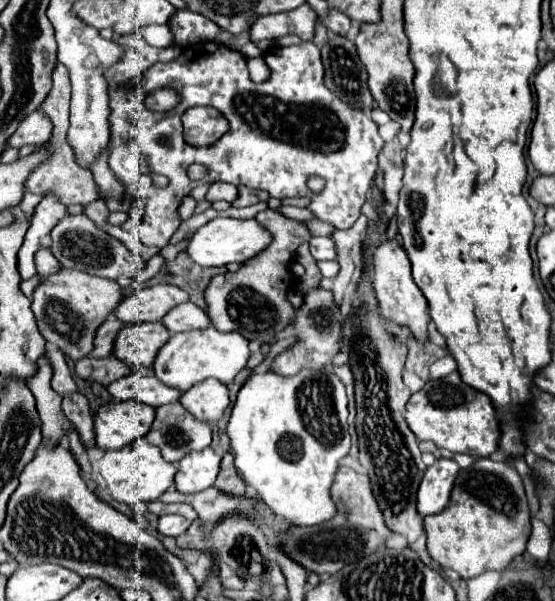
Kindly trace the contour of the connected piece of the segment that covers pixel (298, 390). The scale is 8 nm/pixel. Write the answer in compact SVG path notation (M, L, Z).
M323 368L323 370L301 370L297 372L295 376L279 376L279 374L273 374L271 370L267 374L253 374L245 384L243 388L239 390L237 394L237 402L233 406L233 412L231 412L231 418L229 418L229 424L227 424L227 434L231 438L231 452L235 456L235 468L245 476L245 484L251 486L257 496L273 510L275 516L283 518L287 524L291 526L317 526L317 524L323 524L327 520L331 520L335 514L337 514L337 508L333 506L333 500L331 500L331 494L329 494L329 488L333 486L333 480L335 480L335 474L337 474L337 466L339 466L339 460L343 456L349 454L349 448L351 448L351 436L349 436L349 426L347 426L347 396L345 396L345 386L341 384L341 380L333 374L331 368Z

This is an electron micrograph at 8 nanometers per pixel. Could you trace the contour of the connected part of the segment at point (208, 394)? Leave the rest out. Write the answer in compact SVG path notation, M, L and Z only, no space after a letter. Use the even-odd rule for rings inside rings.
M207 378L183 392L179 402L189 410L189 414L193 414L193 418L211 424L217 422L229 406L229 390L215 378Z

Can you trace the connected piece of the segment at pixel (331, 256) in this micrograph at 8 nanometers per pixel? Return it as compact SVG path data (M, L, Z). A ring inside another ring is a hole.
M311 238L309 240L311 246L311 254L315 260L335 260L337 252L335 252L335 242L333 238Z

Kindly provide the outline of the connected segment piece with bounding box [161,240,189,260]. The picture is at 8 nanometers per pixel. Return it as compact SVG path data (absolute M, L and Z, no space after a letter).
M181 240L181 242L177 242L177 244L169 244L169 246L165 246L165 248L161 250L161 254L165 256L165 260L175 260L175 256L177 256L181 250L187 248L187 242L189 242L189 240Z

